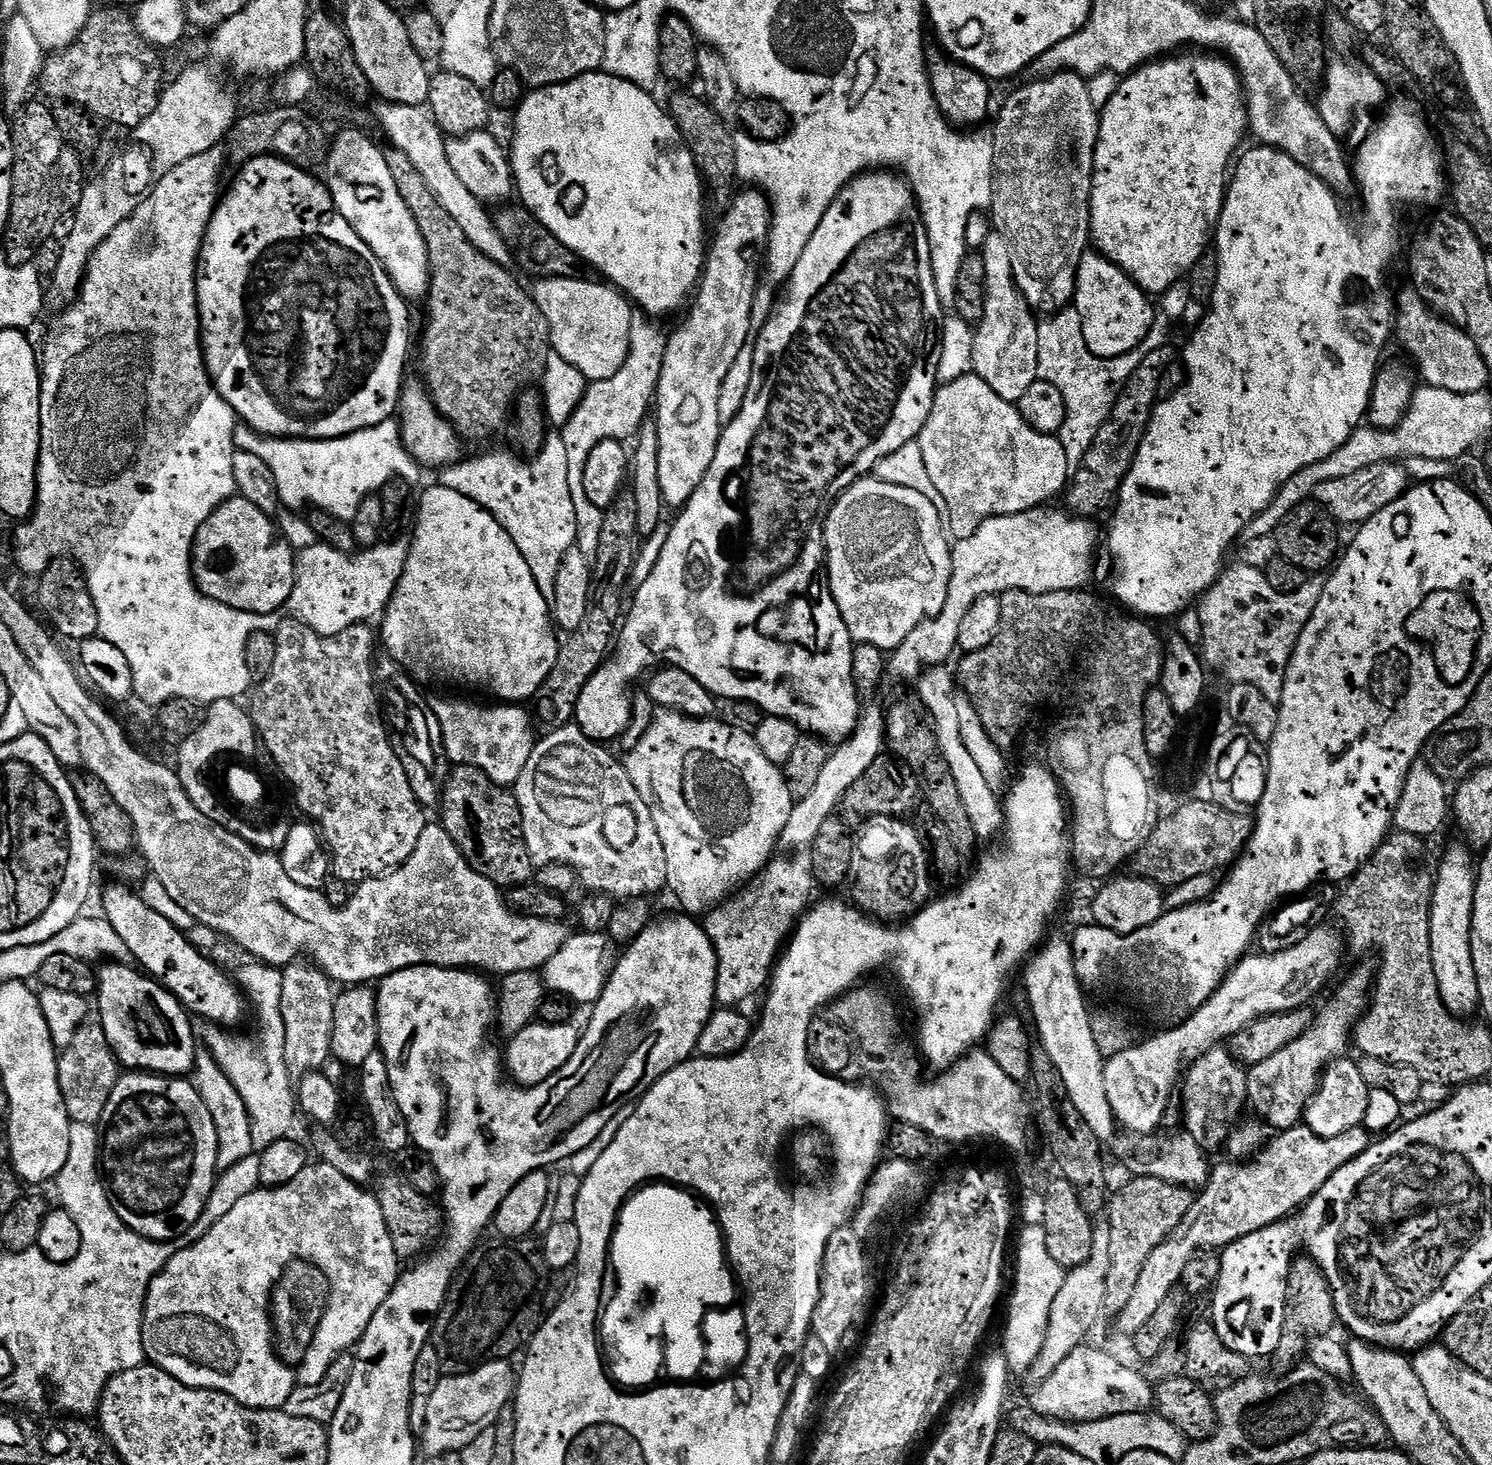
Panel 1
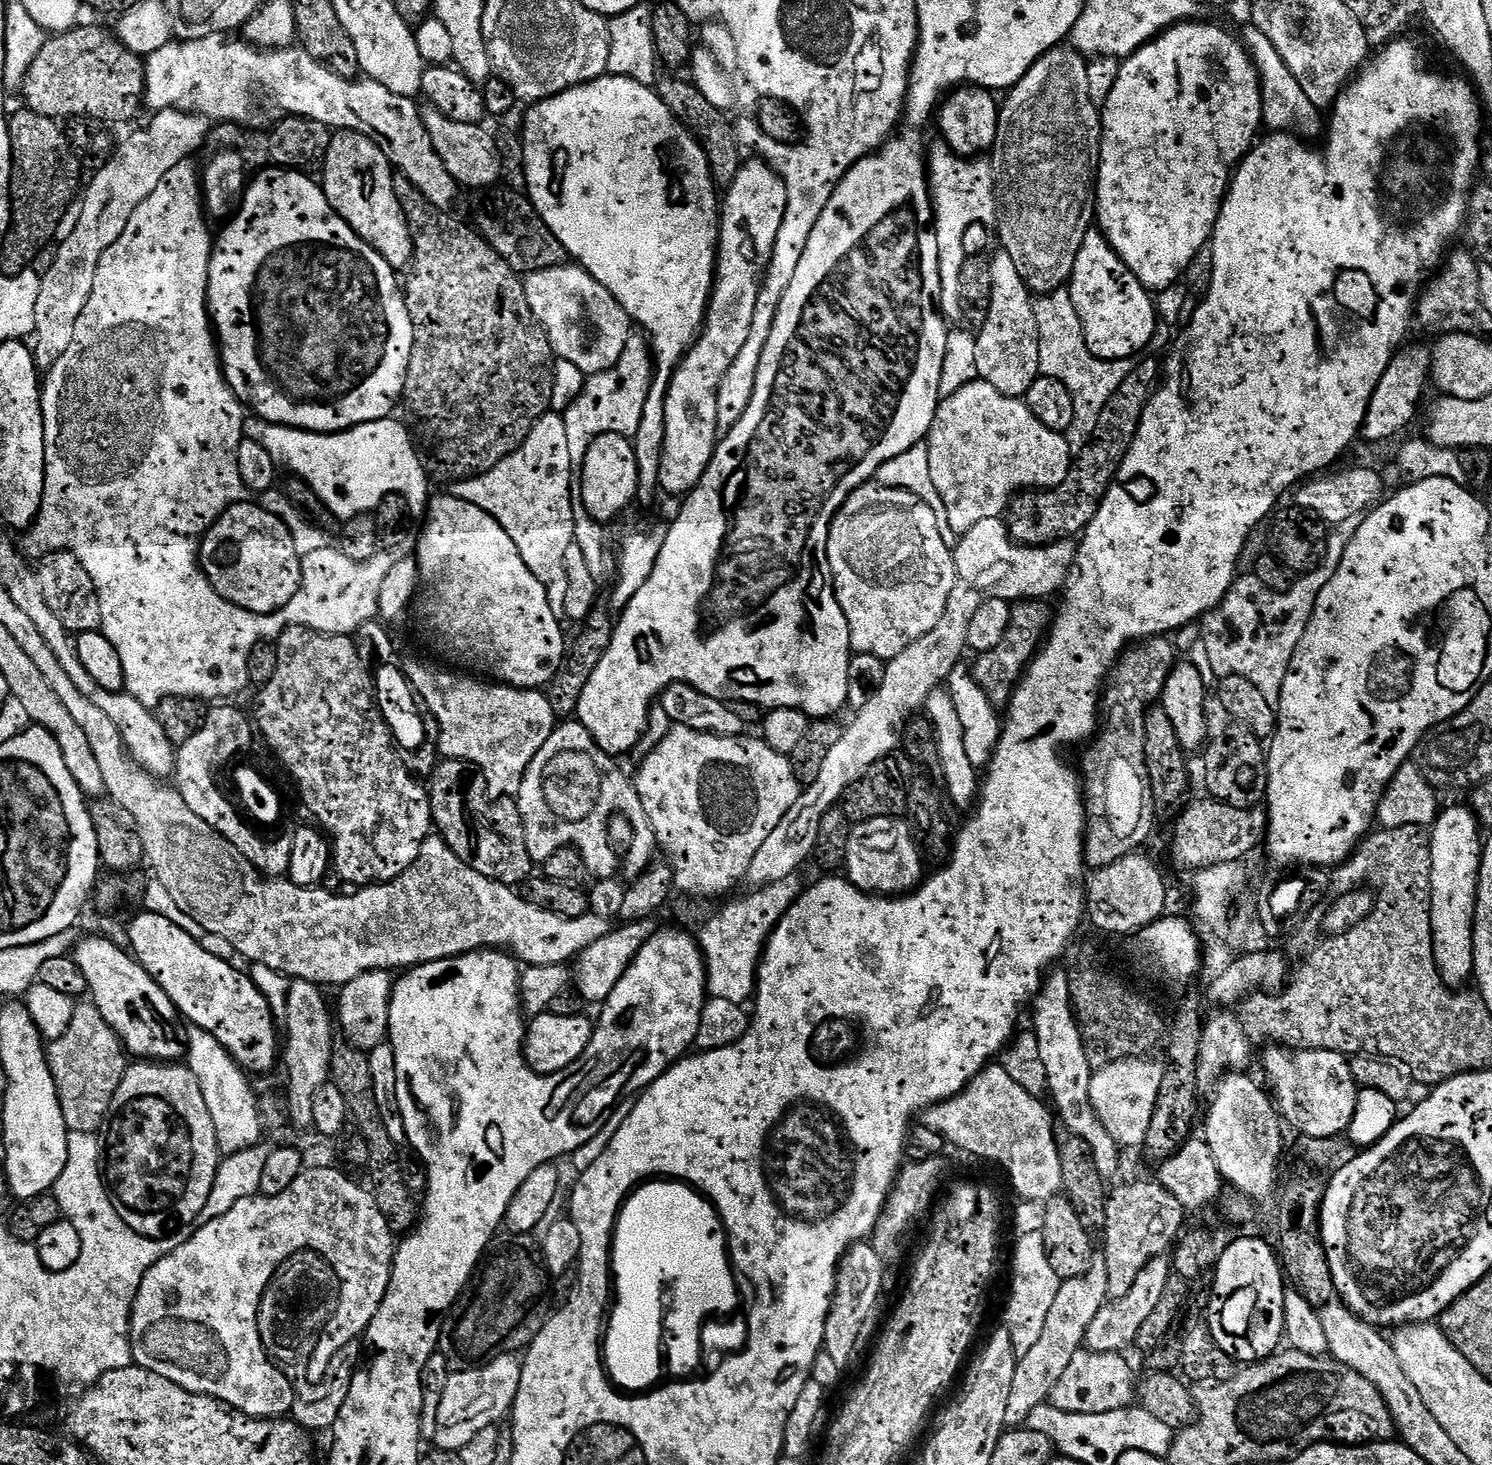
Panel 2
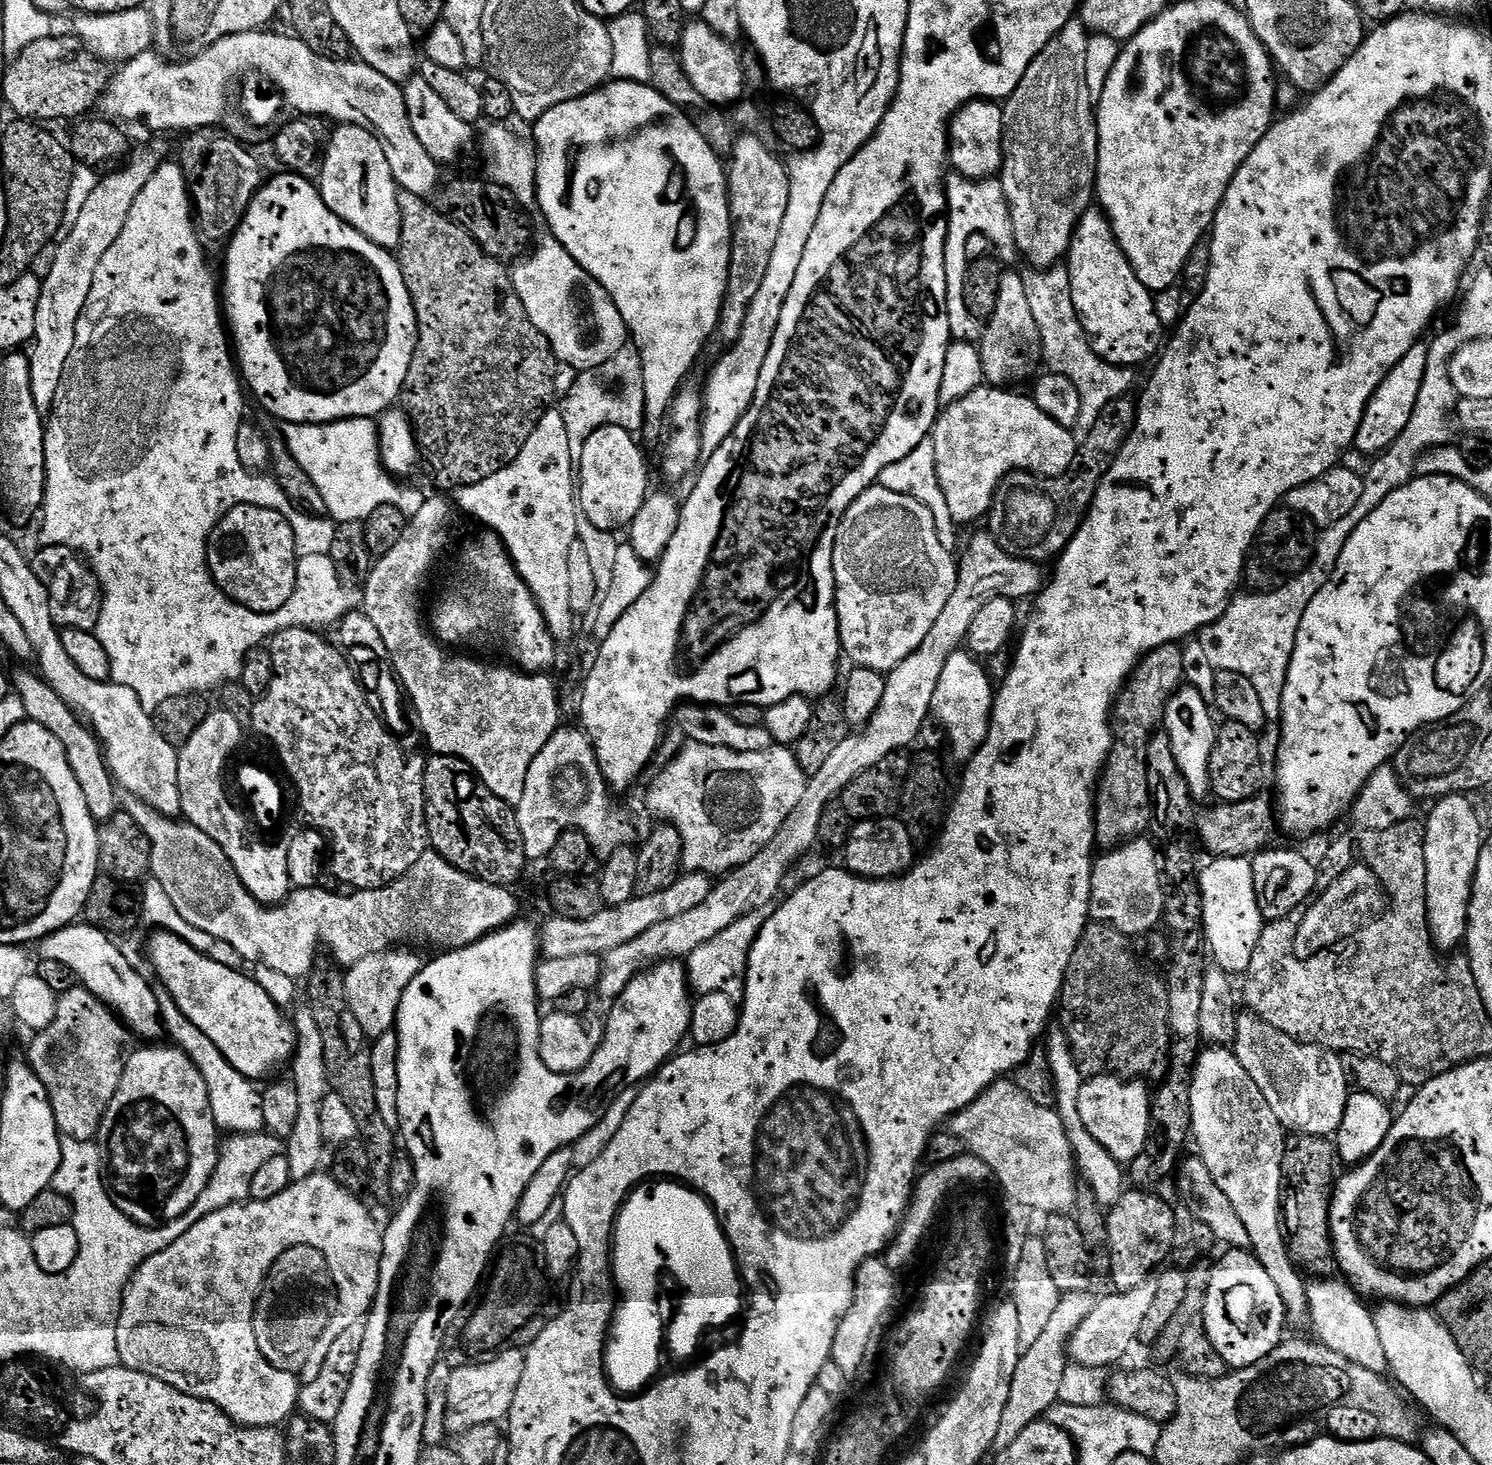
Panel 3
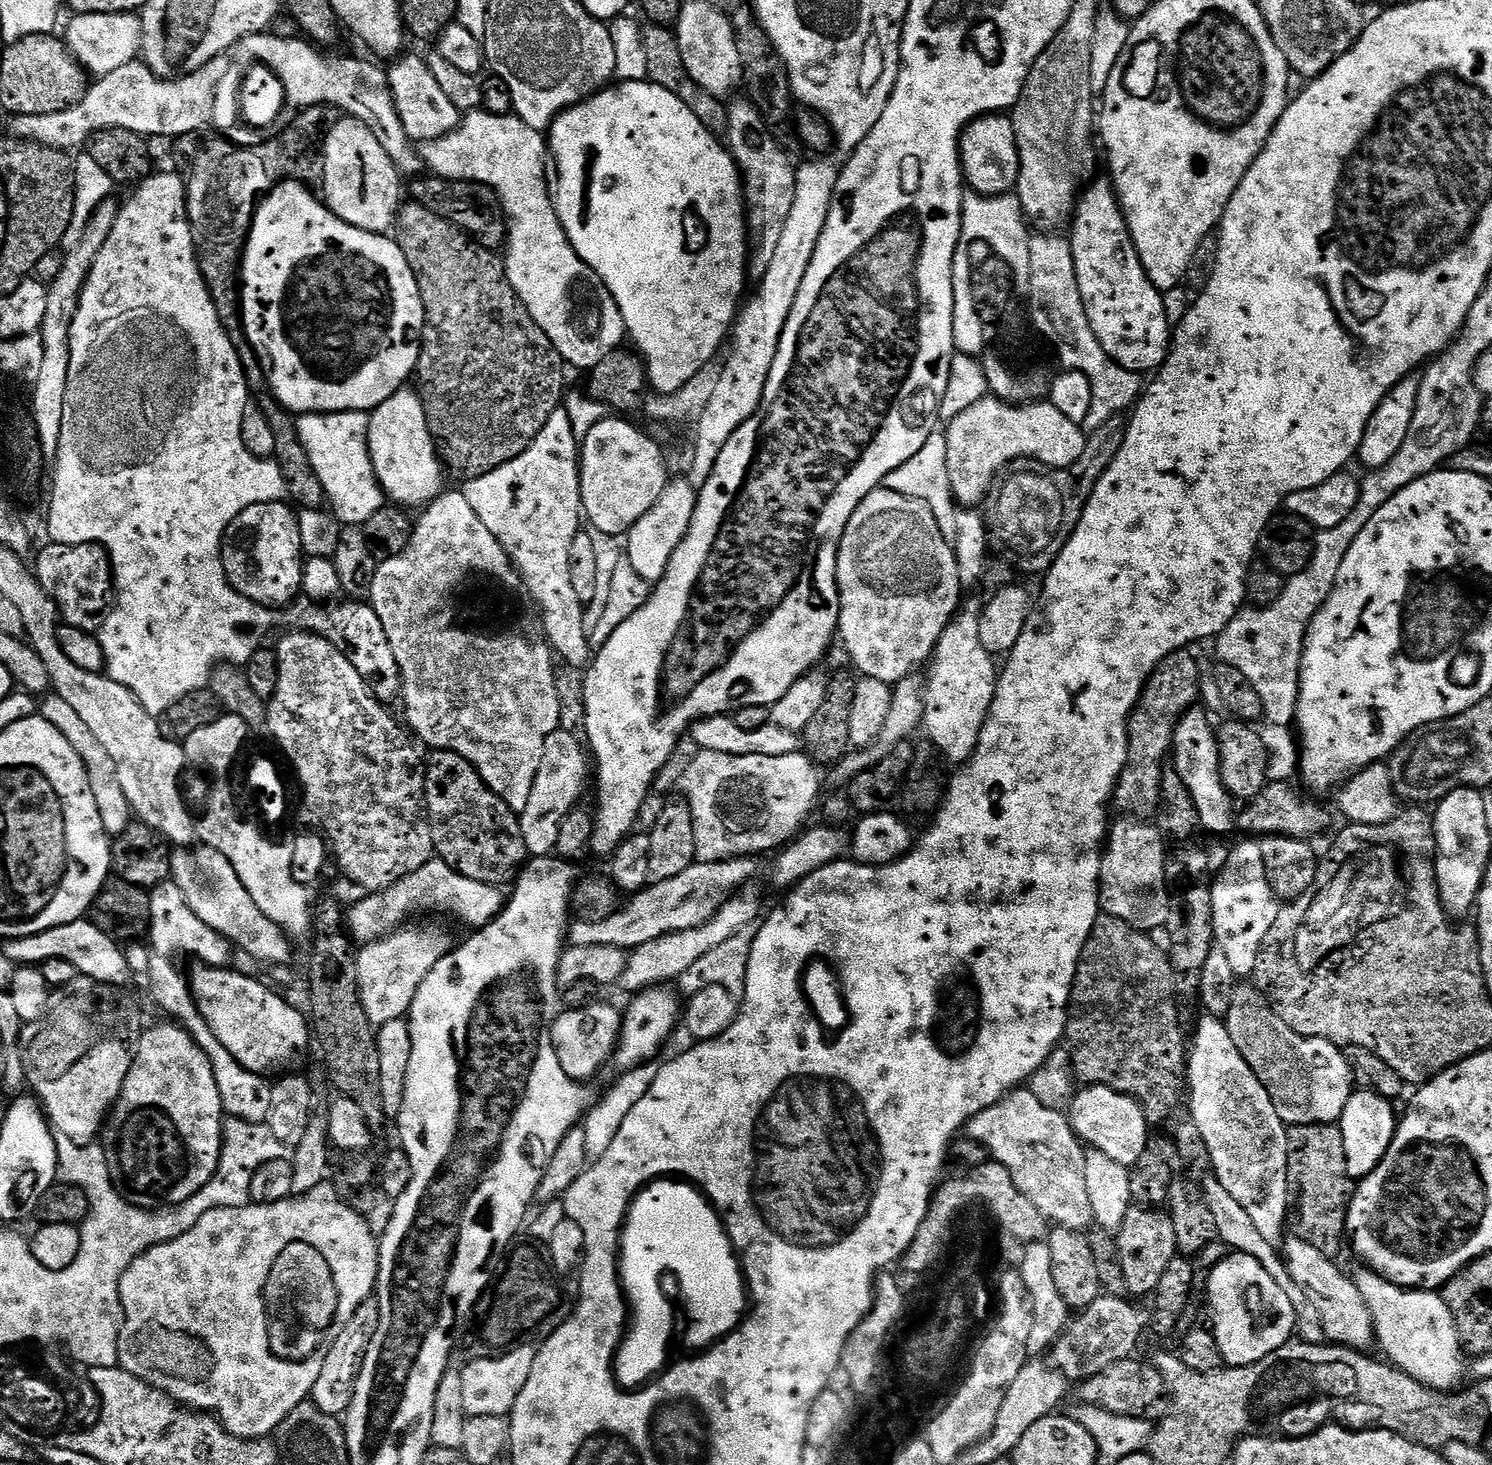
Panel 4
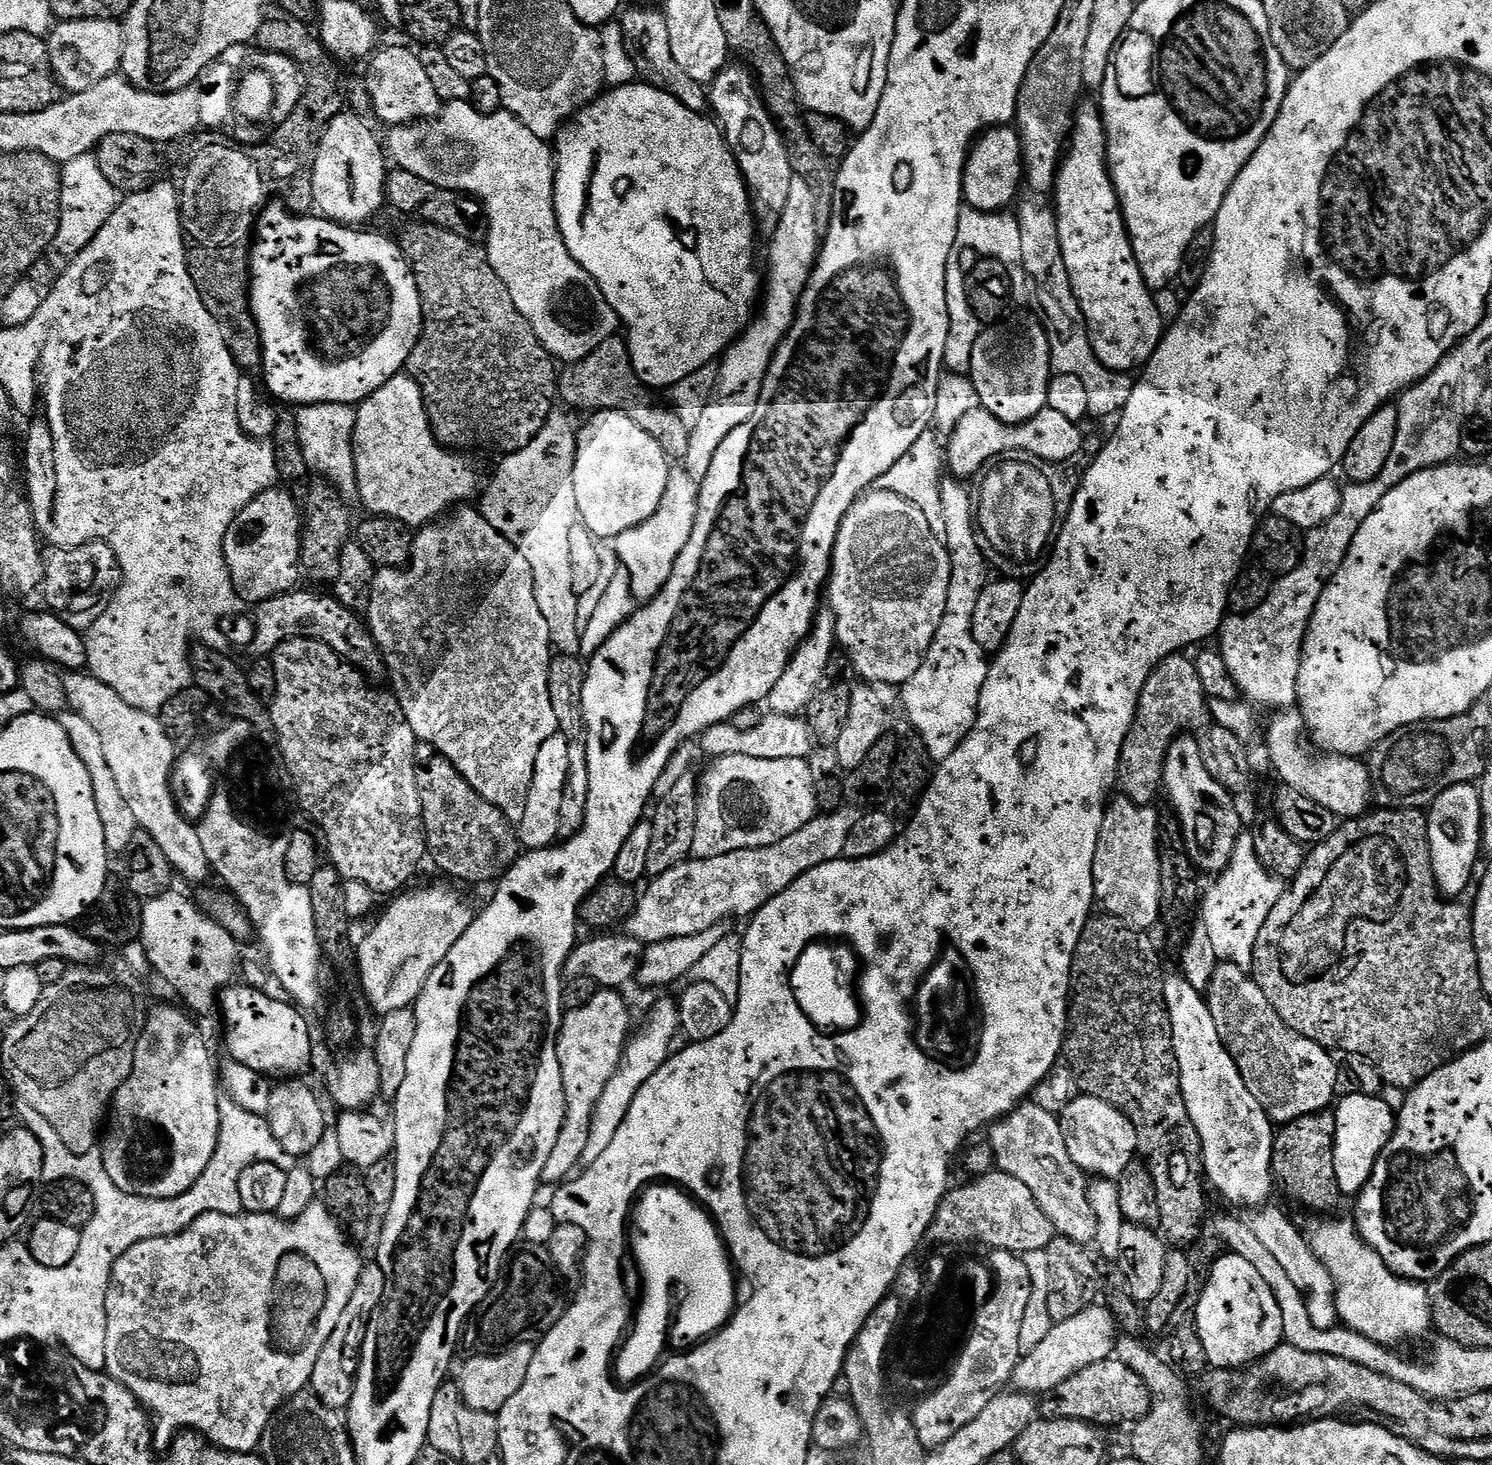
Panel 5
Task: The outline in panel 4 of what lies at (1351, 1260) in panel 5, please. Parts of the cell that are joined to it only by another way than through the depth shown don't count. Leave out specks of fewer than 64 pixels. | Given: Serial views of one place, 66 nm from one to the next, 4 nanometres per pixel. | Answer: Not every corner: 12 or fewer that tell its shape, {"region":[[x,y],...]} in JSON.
{"region":[[1354,1283],[1387,1363],[1451,1393],[1454,1336],[1435,1291]]}

